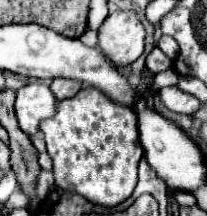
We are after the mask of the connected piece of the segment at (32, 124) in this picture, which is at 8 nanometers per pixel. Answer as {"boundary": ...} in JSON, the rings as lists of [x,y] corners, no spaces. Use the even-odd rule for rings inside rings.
{"boundary":[[[32,82],[16,92],[16,116],[22,132],[34,136],[42,120],[56,114],[58,100],[46,82]]]}

